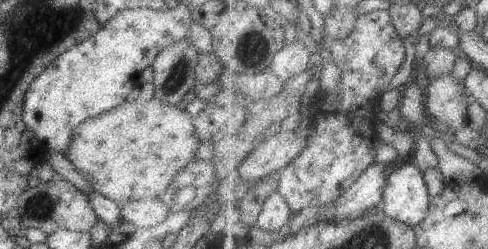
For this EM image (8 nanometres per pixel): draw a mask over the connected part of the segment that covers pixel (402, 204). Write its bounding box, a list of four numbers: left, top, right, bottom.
[383,162,432,228]

